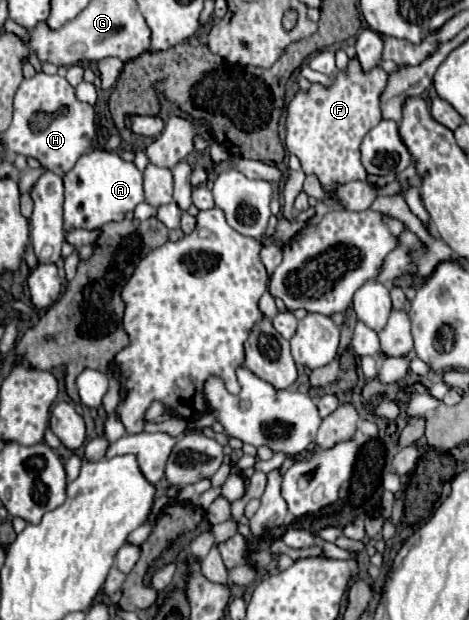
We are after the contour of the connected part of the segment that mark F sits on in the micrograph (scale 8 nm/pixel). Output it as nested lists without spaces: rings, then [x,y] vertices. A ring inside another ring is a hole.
[[[354,57],[348,61],[346,71],[336,71],[332,85],[312,83],[308,91],[298,93],[286,107],[286,149],[300,159],[306,175],[316,175],[324,189],[336,183],[348,183],[354,179],[366,181],[366,169],[360,161],[360,143],[364,135],[380,123],[380,95],[386,89],[388,73],[376,65],[370,71],[360,67]]]

